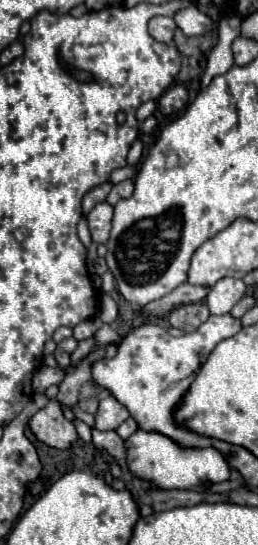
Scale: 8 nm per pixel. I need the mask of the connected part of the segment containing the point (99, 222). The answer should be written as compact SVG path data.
M109 203L95 205L93 211L87 215L89 231L91 231L91 237L95 243L107 243L109 241L111 217L113 217L113 207Z

